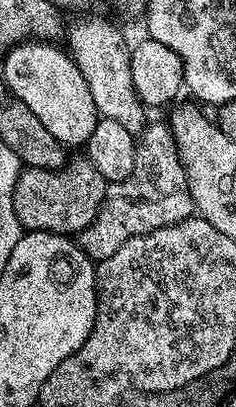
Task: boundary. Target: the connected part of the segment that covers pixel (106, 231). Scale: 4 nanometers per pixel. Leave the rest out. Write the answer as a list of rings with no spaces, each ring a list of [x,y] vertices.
[[[147,124],[137,143],[136,167],[132,167],[132,175],[107,188],[98,217],[83,233],[77,234],[78,246],[95,263],[120,251],[122,244],[136,235],[151,233],[195,216],[194,200],[188,191],[188,179],[169,124]]]

